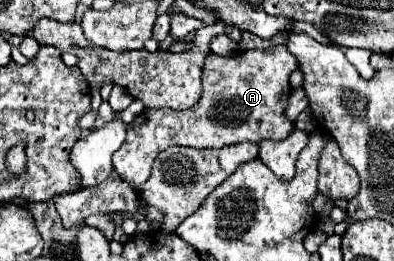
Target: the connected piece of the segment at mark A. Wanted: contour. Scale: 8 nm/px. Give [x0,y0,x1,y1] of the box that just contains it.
[114,45,296,191]

